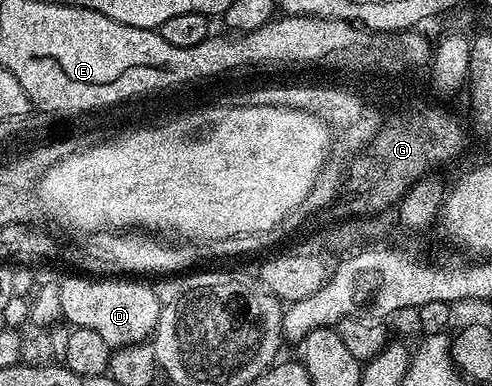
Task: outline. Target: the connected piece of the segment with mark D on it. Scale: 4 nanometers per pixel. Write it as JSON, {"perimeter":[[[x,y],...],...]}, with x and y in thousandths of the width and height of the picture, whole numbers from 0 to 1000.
{"perimeter":[[[150,707],[144,715],[144,723],[124,725],[122,754],[126,821],[132,834],[142,834],[144,850],[195,852],[195,863],[203,863],[203,873],[220,883],[226,904],[258,899],[270,889],[295,889],[311,870],[333,785],[331,777],[321,777],[319,759],[297,736],[303,731],[266,728],[256,718],[177,718],[165,707]]]}

